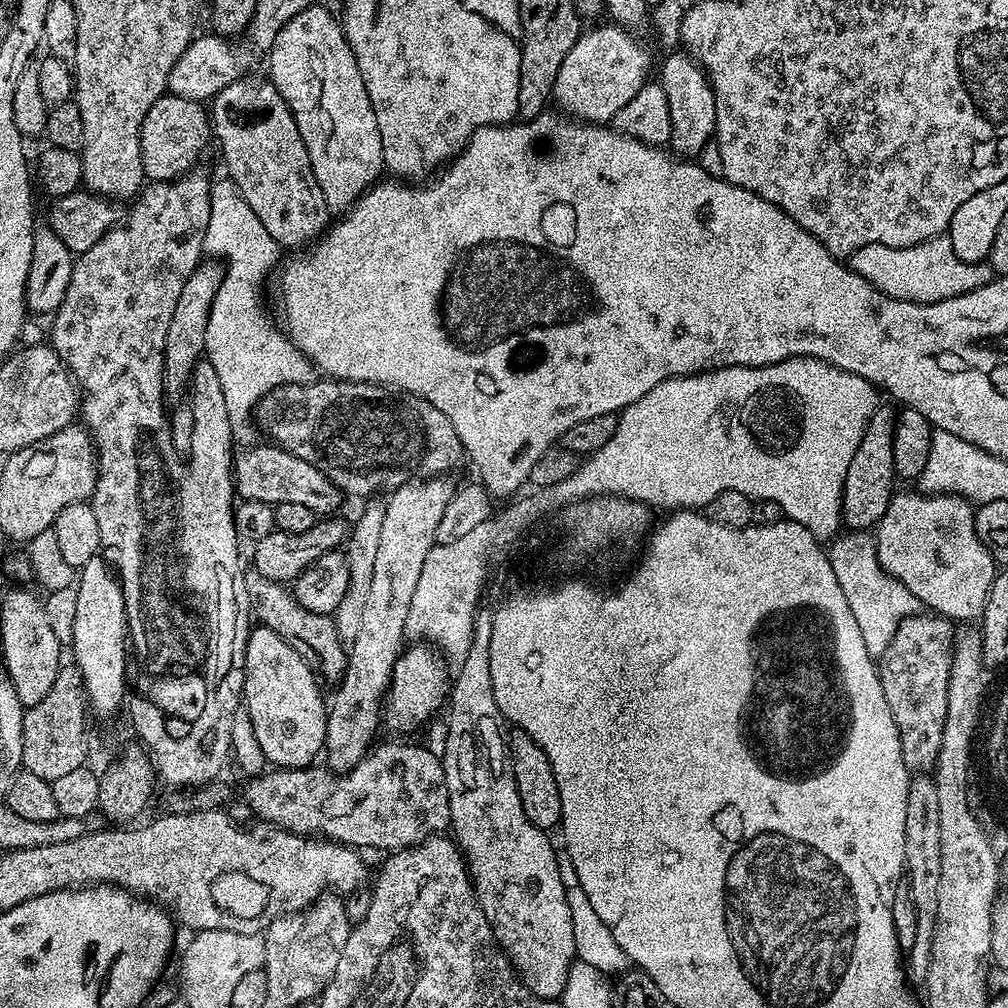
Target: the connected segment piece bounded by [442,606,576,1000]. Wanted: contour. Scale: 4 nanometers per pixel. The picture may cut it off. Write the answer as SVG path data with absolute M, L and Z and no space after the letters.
M488 606L481 607L474 618L474 634L470 650L464 660L459 661L460 673L454 676L454 683L450 688L450 699L446 704L448 710L448 737L444 740L444 752L442 751L442 763L446 774L446 790L450 798L450 825L451 835L454 837L459 849L464 853L464 863L468 866L468 874L472 877L472 889L476 891L478 902L490 922L492 932L496 935L496 941L503 948L505 956L512 961L517 976L524 984L543 1000L554 1000L564 995L564 987L568 984L568 975L576 960L576 947L574 946L574 922L570 922L570 906L568 905L569 889L564 888L562 878L559 877L558 852L552 849L548 841L549 833L543 828L534 826L526 818L526 810L522 810L522 798L518 798L516 783L510 771L510 761L506 755L506 736L500 733L501 714L498 710L498 702L494 702L494 686L490 682L490 634L494 630L494 611Z

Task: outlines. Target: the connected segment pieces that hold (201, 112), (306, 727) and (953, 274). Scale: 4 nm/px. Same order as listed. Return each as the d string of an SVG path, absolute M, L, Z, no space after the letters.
M165 94L146 110L146 118L142 120L140 145L142 146L142 170L149 181L176 180L193 167L196 155L204 148L204 139L210 136L210 112L201 101Z
M253 627L243 652L243 707L250 714L254 738L262 746L262 754L269 765L280 770L310 768L317 763L316 755L324 752L328 704L326 696L316 685L317 673L274 630Z
M947 234L905 248L891 248L885 244L862 246L852 253L850 267L882 294L915 304L937 304L946 298L961 296L970 290L981 288L994 279L994 273L987 263L962 262L958 254L954 254Z

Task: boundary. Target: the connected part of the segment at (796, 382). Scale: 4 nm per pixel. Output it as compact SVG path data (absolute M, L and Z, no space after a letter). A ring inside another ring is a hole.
M795 356L777 364L767 364L761 368L733 366L732 368L713 368L710 372L697 372L695 376L672 376L668 380L658 382L650 394L642 394L638 402L626 406L616 417L614 438L602 446L602 450L592 453L583 459L570 478L562 478L562 482L554 482L549 489L550 496L556 504L571 506L590 496L625 496L627 500L636 500L647 504L649 509L668 508L667 510L700 510L722 490L738 490L738 494L751 496L753 501L769 499L778 502L785 517L810 530L817 540L828 542L842 528L842 498L844 497L844 472L850 470L850 461L854 459L854 450L858 450L858 442L862 442L862 434L866 434L866 426L878 407L878 389L866 378L858 378L858 374L850 374L838 366L828 364L825 360L809 356Z

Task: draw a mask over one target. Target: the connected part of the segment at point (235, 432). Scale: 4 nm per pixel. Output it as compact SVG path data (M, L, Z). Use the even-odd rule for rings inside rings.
M221 178L220 181L217 179L210 190L210 222L206 226L204 251L209 257L224 256L225 260L223 260L222 286L218 288L218 294L214 298L214 306L210 310L210 322L206 322L204 351L207 360L214 366L215 383L220 384L220 396L224 399L222 412L230 418L233 441L240 446L252 446L257 443L256 436L258 437L253 416L261 398L275 388L281 388L283 384L313 383L314 365L307 356L297 350L296 345L277 325L277 329L272 325L271 318L264 313L264 308L260 305L260 291L264 288L264 276L271 274L272 267L274 272L277 265L281 263L282 249L274 242L274 238L270 238L266 226L258 222L258 214L254 214L254 210L246 206L236 183L227 178Z

